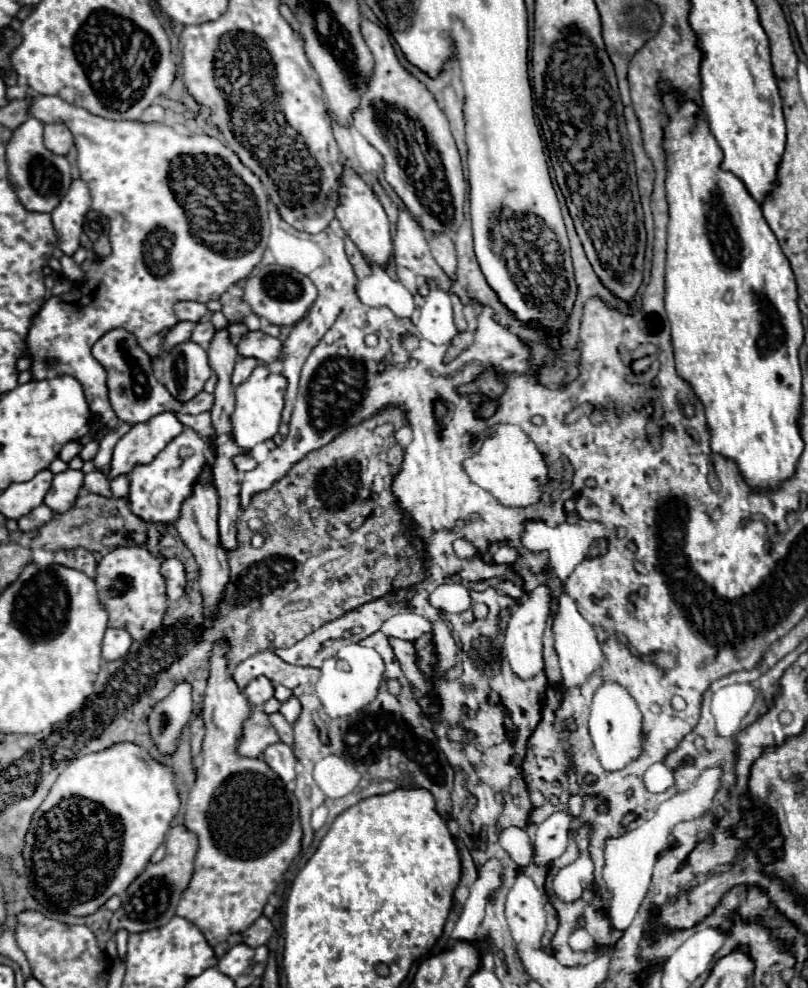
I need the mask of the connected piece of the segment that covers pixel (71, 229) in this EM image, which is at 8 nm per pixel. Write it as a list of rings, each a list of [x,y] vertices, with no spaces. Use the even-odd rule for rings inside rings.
[[[73,180],[61,204],[51,212],[59,248],[65,252],[65,256],[73,256],[79,250],[79,236],[83,232],[83,220],[89,206],[91,196],[87,184],[83,180]]]

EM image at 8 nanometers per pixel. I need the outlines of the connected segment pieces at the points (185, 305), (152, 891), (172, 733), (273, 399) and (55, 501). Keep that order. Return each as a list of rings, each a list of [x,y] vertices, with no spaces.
[[[183,300],[183,302],[175,302],[173,306],[175,314],[179,320],[191,320],[191,322],[199,322],[201,316],[207,314],[205,304],[199,302],[191,302],[191,300]]]
[[[183,824],[173,826],[165,838],[165,858],[157,864],[149,864],[135,882],[121,894],[121,908],[111,918],[111,930],[125,928],[129,932],[145,932],[149,928],[165,926],[177,910],[183,890],[187,890],[193,876],[193,860],[197,854],[197,836]]]
[[[179,682],[169,696],[151,708],[151,714],[147,716],[149,736],[163,756],[171,756],[177,750],[181,732],[189,722],[191,712],[193,698],[189,682]]]
[[[257,366],[249,380],[237,386],[235,398],[237,406],[231,414],[231,436],[235,444],[243,450],[251,450],[253,446],[273,438],[279,432],[281,424],[281,410],[283,410],[283,394],[285,394],[285,384],[287,380],[281,374],[271,374],[267,372],[265,366]]]
[[[65,470],[61,474],[55,474],[51,488],[45,496],[45,506],[49,506],[53,512],[67,512],[75,504],[81,486],[83,486],[81,470]]]

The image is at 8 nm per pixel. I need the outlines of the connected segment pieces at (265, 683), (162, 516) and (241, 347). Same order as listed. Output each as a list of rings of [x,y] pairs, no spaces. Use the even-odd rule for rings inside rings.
[[[265,676],[255,678],[255,680],[249,682],[247,688],[245,688],[245,696],[247,696],[247,700],[249,700],[251,706],[263,706],[269,698],[273,698],[273,692],[275,692],[275,690],[273,690],[273,684],[271,684],[271,680],[265,678]]]
[[[185,428],[179,436],[175,436],[149,464],[137,464],[131,474],[129,474],[129,482],[131,482],[131,492],[129,492],[129,502],[133,512],[137,512],[137,516],[141,516],[147,522],[163,522],[163,524],[171,524],[177,520],[179,512],[181,512],[181,504],[185,500],[185,496],[189,496],[189,492],[193,490],[193,484],[197,482],[197,476],[201,474],[201,468],[205,466],[205,454],[203,454],[203,440],[195,434],[195,430]],[[189,448],[193,454],[183,458],[181,450]]]
[[[247,332],[237,342],[239,356],[253,356],[261,362],[271,362],[281,356],[281,340],[265,332]]]

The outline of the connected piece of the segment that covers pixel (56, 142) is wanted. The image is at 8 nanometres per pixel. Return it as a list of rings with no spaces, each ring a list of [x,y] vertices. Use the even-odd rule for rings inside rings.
[[[45,124],[45,146],[63,156],[73,148],[73,136],[63,124]]]

